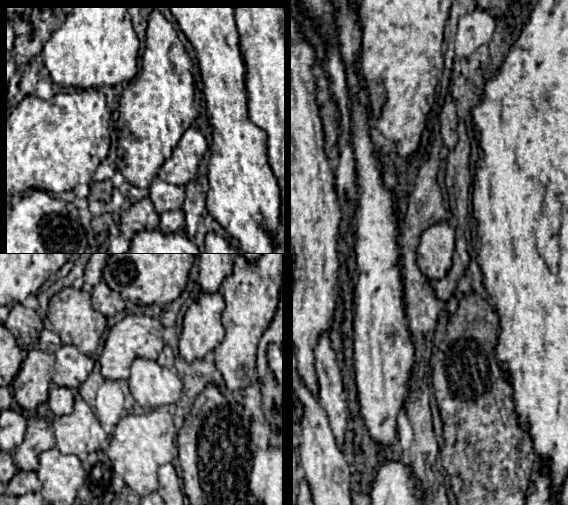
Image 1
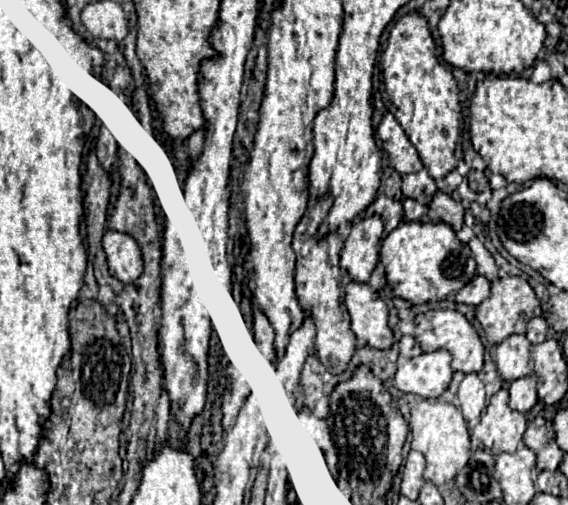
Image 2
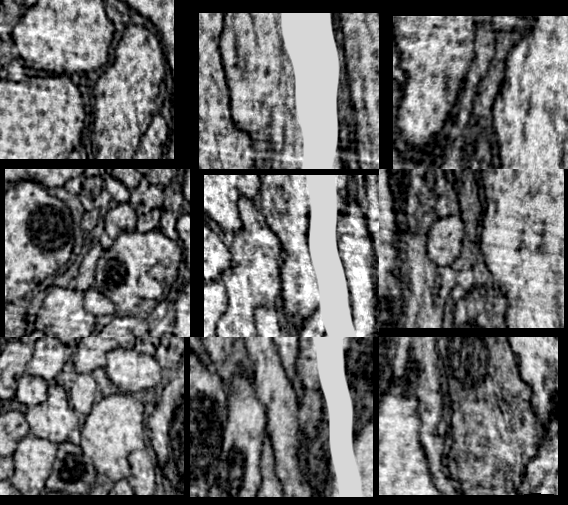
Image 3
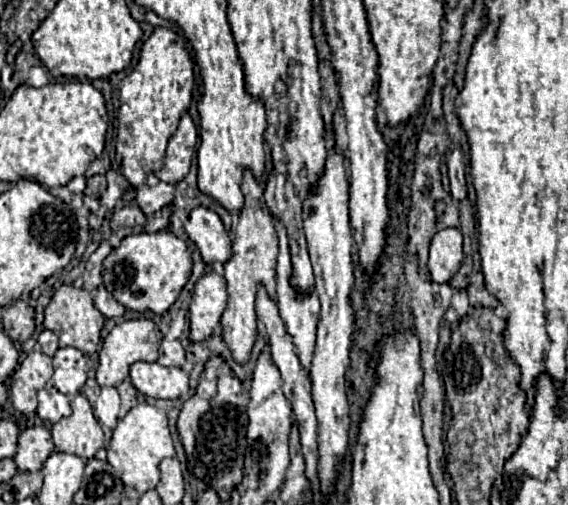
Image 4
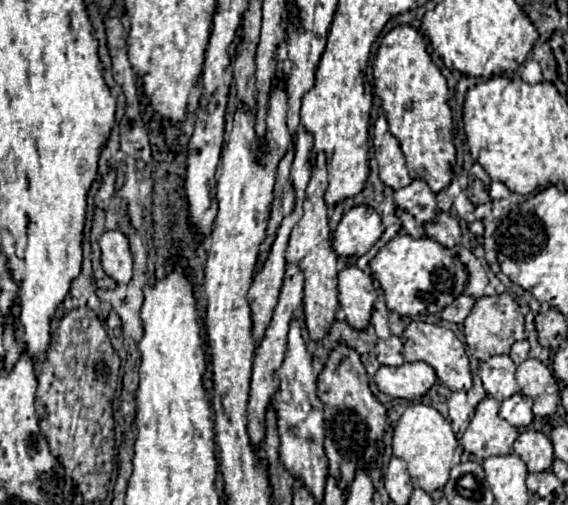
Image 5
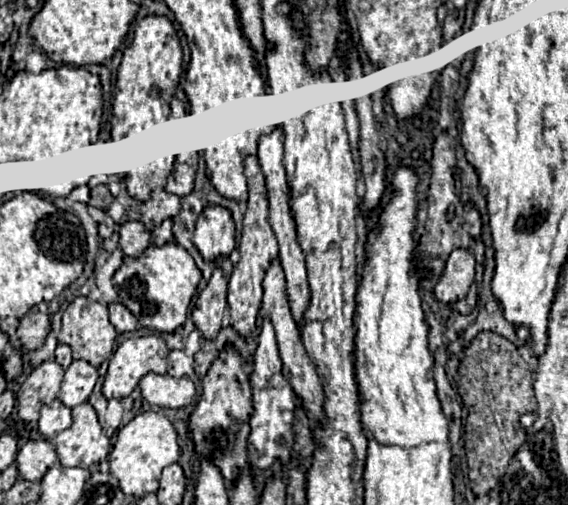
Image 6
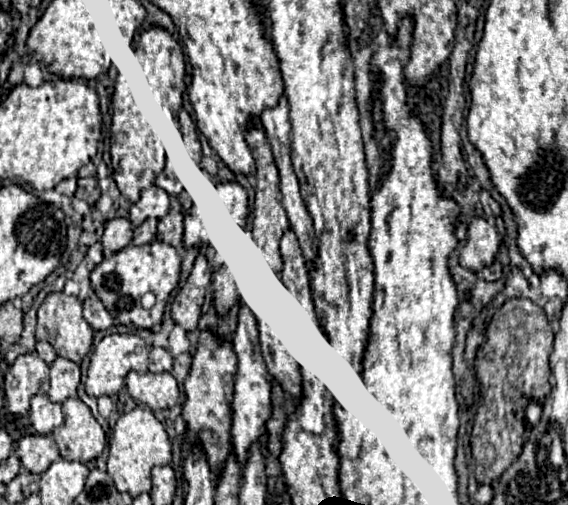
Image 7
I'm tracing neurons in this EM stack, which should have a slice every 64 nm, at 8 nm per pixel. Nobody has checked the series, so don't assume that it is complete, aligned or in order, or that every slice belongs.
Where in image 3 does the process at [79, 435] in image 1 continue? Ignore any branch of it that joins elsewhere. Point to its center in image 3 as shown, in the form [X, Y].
[54, 420]

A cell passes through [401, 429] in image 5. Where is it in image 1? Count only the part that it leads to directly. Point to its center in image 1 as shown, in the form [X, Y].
[143, 441]

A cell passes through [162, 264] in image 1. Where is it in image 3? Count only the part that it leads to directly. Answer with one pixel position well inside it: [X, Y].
[140, 270]

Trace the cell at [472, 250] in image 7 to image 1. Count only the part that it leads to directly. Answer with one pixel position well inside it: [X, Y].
[435, 252]

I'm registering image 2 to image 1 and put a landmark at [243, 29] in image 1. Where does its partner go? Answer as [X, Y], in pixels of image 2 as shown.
[331, 17]

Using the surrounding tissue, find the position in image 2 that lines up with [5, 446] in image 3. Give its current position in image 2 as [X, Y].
[543, 458]

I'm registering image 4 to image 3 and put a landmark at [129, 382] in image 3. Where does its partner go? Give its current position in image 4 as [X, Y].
[153, 393]

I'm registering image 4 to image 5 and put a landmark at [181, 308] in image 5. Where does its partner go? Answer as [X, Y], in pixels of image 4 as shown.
[382, 308]

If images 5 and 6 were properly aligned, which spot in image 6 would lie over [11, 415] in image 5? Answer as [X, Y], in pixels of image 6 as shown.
[562, 419]

